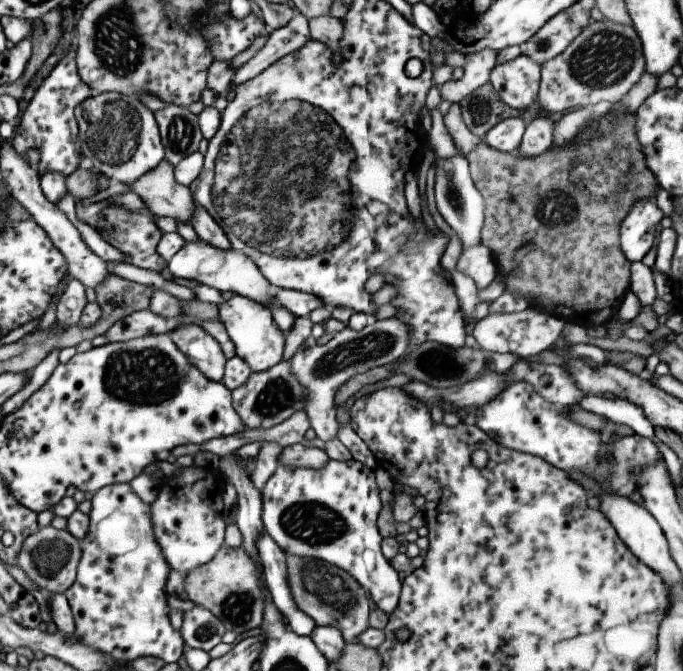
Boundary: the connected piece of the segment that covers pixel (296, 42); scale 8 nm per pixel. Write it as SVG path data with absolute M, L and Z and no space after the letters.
M295 12L285 26L275 29L269 34L263 47L253 57L234 70L229 92L235 86L239 86L239 84L243 84L246 80L253 78L286 54L303 48L303 45L309 39L307 18Z

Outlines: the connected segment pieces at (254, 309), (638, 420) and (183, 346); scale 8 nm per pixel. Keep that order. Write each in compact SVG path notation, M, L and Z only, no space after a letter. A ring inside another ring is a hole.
M233 295L227 301L218 304L217 308L219 322L223 324L229 340L233 343L234 354L249 366L251 373L263 372L281 361L284 333L273 322L266 306L244 296Z
M586 394L583 398L577 400L577 406L597 416L605 418L616 425L625 424L641 438L650 440L653 438L655 429L651 426L651 422L645 418L643 410L627 400L618 398L602 398L601 396L593 396Z
M191 322L171 330L168 336L187 362L191 362L191 366L197 368L207 380L221 382L226 358L211 334Z

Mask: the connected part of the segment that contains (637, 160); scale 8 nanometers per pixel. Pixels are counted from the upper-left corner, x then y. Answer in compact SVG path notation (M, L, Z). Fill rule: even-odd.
M598 103L595 106L589 104L589 106L576 109L577 136L569 144L565 144L563 148L551 148L551 150L543 151L539 156L523 158L523 156L518 155L517 151L511 153L499 152L498 150L493 150L488 144L481 142L471 150L471 154L467 154L466 160L473 184L479 191L479 194L481 194L485 204L485 214L480 234L481 245L486 246L490 250L491 257L494 259L498 269L497 273L503 276L503 282L505 282L504 292L517 292L517 294L527 298L527 302L530 303L532 308L545 309L551 314L553 314L553 308L555 310L559 308L559 316L563 316L563 310L565 310L565 314L569 314L569 316L565 316L565 321L573 320L573 314L575 314L577 304L579 304L579 314L581 314L583 324L587 324L587 322L589 324L605 324L618 311L620 302L626 293L625 290L628 290L628 280L630 277L630 262L621 252L616 228L635 202L643 198L654 199L658 185L651 171L645 166L641 146L639 146L635 138L634 114L623 112L621 116L613 118L613 114L610 113L611 104ZM602 111L608 113L603 118L597 118L597 114L601 114ZM525 246L527 248L531 246L531 252L513 252L513 250L519 250L519 248L525 248Z

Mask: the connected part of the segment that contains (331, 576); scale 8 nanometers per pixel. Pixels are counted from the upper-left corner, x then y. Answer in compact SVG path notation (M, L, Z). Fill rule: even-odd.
M285 553L285 570L287 570L287 586L297 610L309 616L316 626L337 628L344 643L357 642L357 636L368 627L369 600L365 590L344 570L323 560L299 558Z

